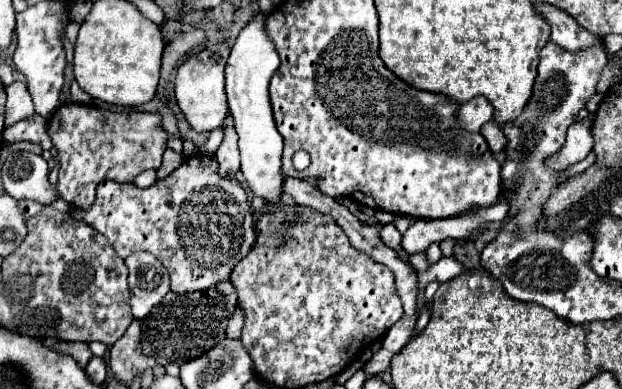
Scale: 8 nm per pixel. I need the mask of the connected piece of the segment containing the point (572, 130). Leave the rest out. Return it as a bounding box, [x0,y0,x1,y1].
[547,113,595,169]

